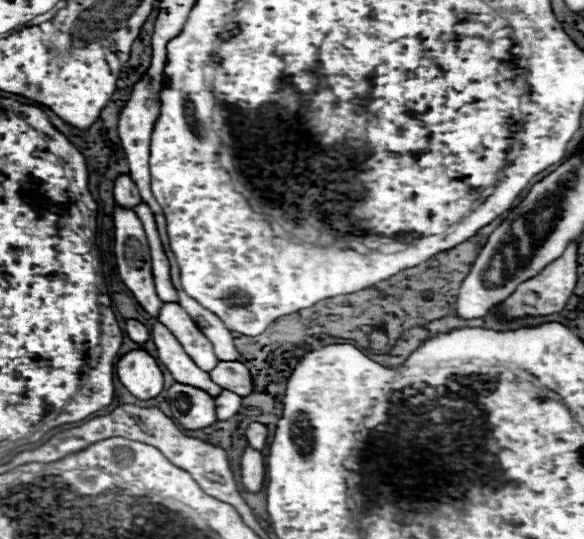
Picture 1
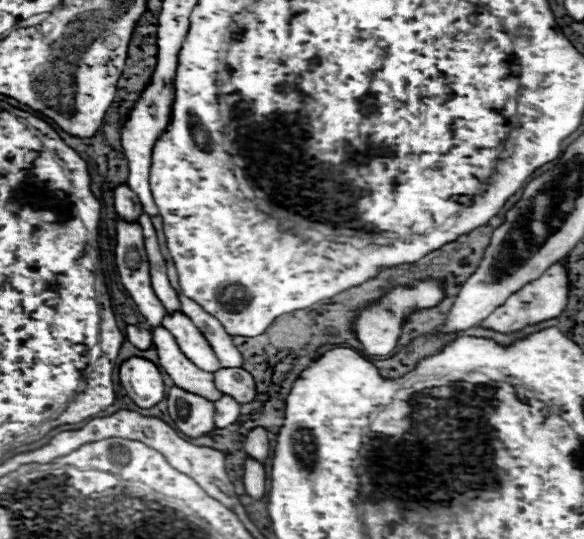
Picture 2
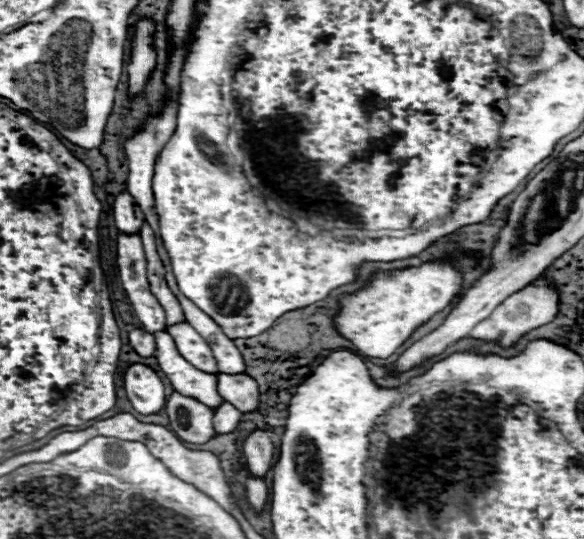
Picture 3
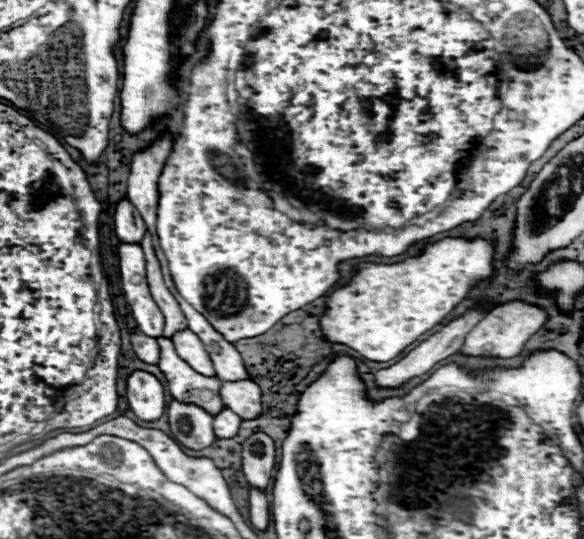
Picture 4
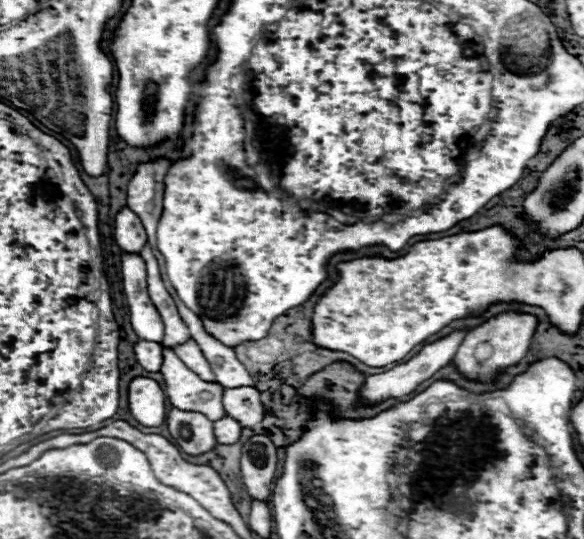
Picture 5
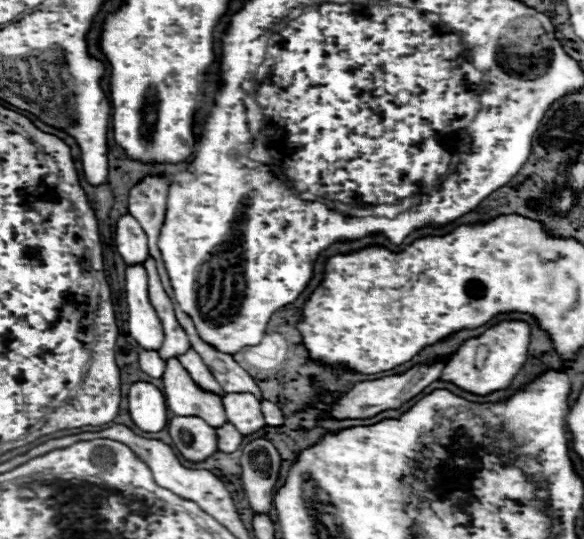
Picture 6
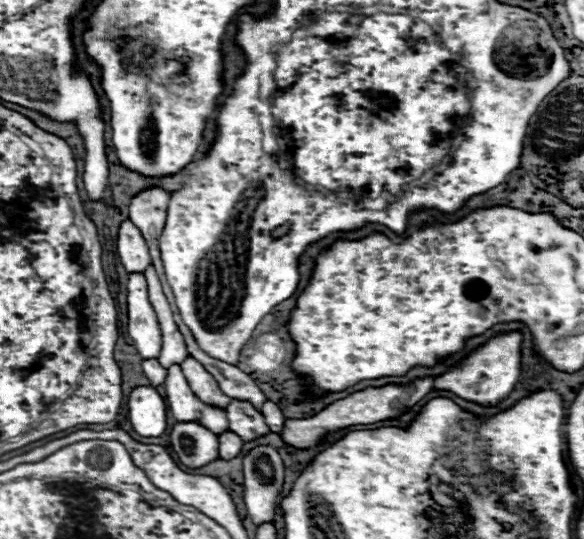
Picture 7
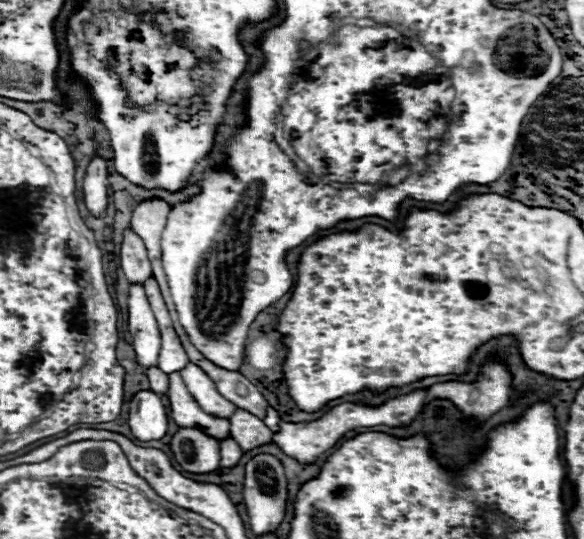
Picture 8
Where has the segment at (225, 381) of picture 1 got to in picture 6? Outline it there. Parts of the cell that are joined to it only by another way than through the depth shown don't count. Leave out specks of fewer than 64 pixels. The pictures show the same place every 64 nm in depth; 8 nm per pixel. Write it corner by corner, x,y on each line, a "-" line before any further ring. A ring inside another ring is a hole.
226,394
222,404
226,408
228,422
242,436
254,434
254,432
258,432
258,430
262,430
266,426
262,410
260,410
260,402
254,396
248,396
248,394

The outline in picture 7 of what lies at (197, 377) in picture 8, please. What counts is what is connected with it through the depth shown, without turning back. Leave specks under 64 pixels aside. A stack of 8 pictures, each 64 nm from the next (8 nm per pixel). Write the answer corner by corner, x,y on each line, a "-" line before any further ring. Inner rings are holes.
190,356
184,360
182,364
182,372
188,380
188,386
192,388
192,392
210,406
218,406
222,410
226,410
226,406
230,404
230,398
224,396
216,384
216,380
212,380
212,376
208,376
208,372
204,370
204,366
196,360
192,360

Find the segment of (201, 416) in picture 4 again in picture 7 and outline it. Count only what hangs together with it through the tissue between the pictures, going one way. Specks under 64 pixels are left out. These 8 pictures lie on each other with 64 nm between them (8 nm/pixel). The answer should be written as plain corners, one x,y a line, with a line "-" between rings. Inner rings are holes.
174,424
170,444
188,468
202,468
218,458
218,436
200,424

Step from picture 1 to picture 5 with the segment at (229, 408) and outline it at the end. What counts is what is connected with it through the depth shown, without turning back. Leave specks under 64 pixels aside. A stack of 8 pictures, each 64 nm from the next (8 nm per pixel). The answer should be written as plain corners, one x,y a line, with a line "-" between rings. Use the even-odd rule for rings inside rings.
224,416
224,420
218,420
214,424
216,440
218,444
236,444
240,440
240,424
236,420
230,420
230,416

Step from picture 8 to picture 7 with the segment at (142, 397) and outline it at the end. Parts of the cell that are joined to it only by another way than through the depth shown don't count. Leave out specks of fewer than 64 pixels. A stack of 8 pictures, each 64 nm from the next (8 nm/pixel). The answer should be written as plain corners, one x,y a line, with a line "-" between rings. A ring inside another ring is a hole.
138,386
128,398
128,418
140,436
162,436
166,432
166,404
152,386

